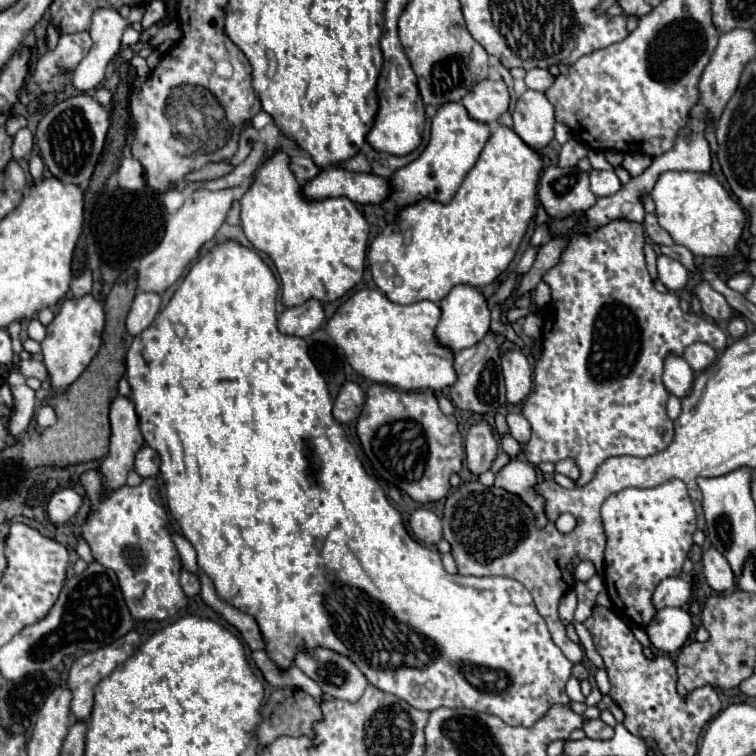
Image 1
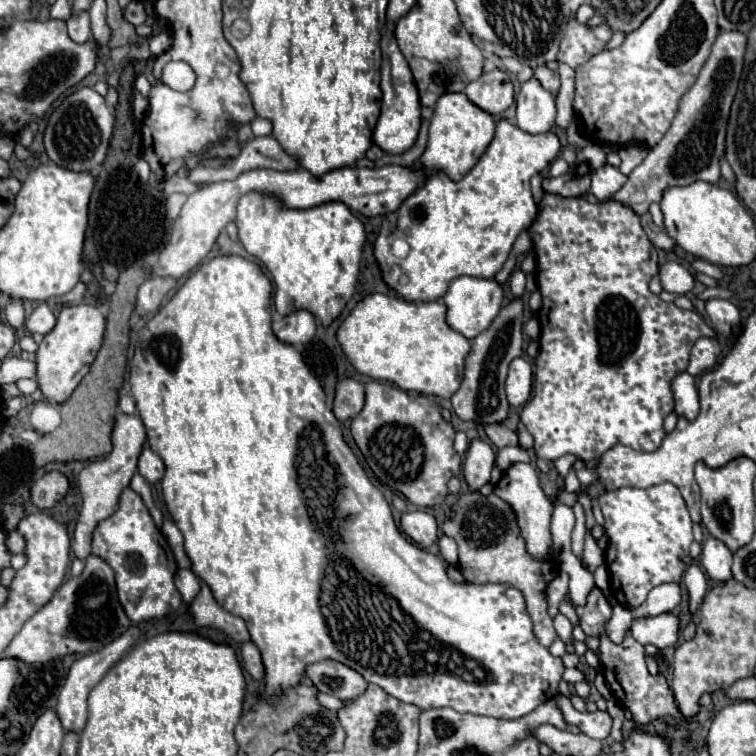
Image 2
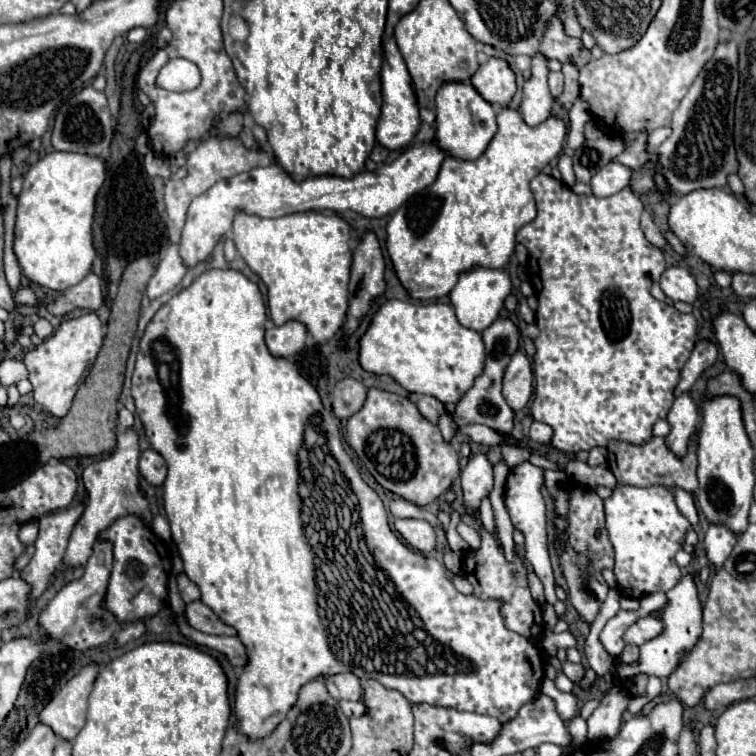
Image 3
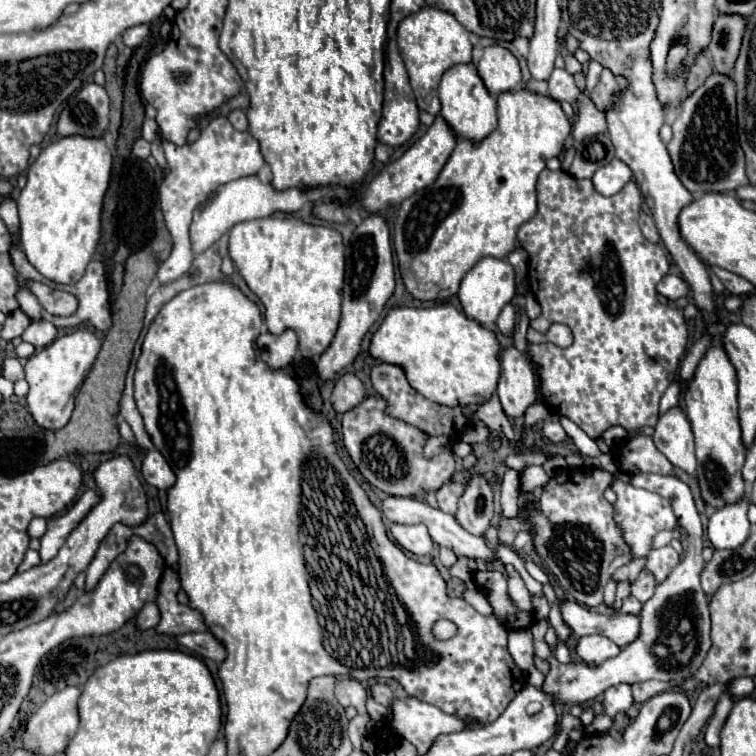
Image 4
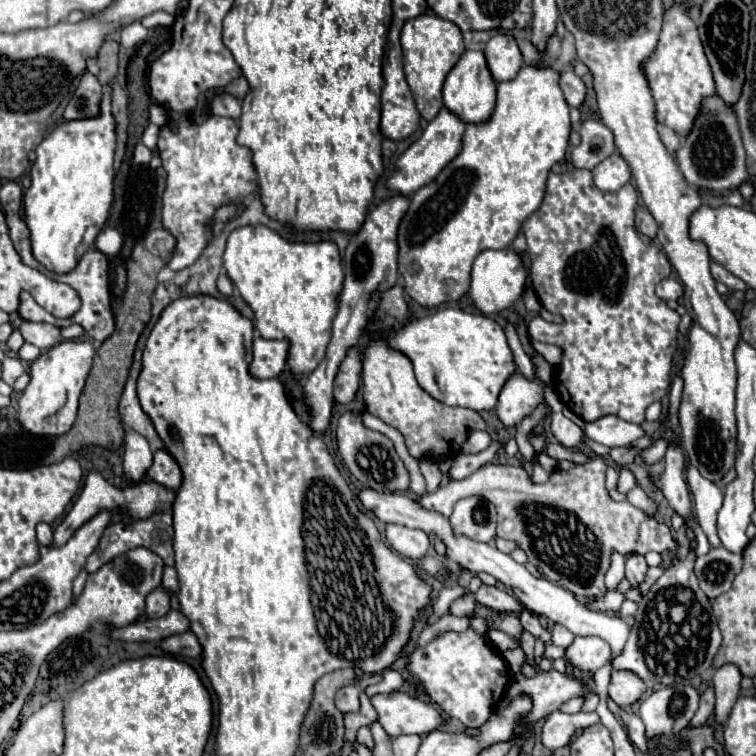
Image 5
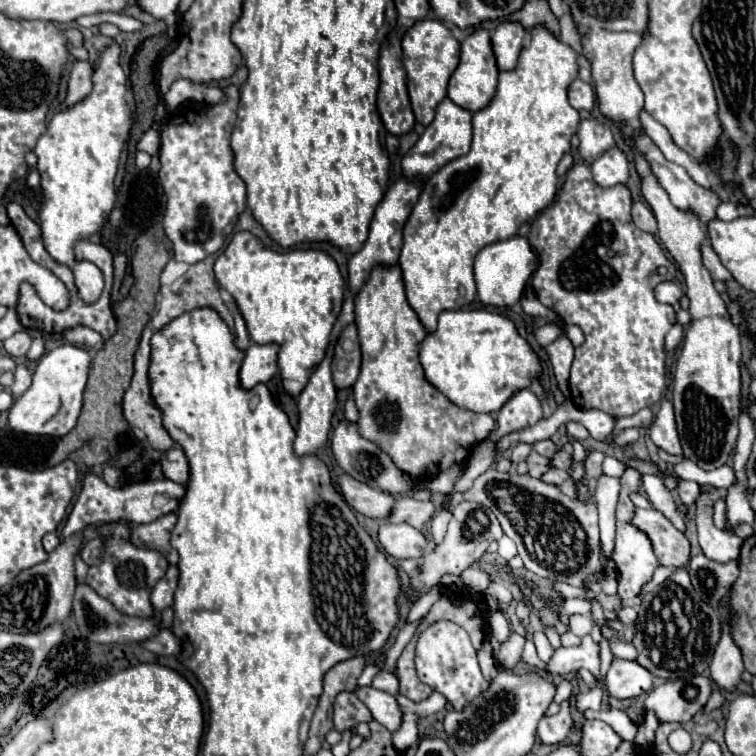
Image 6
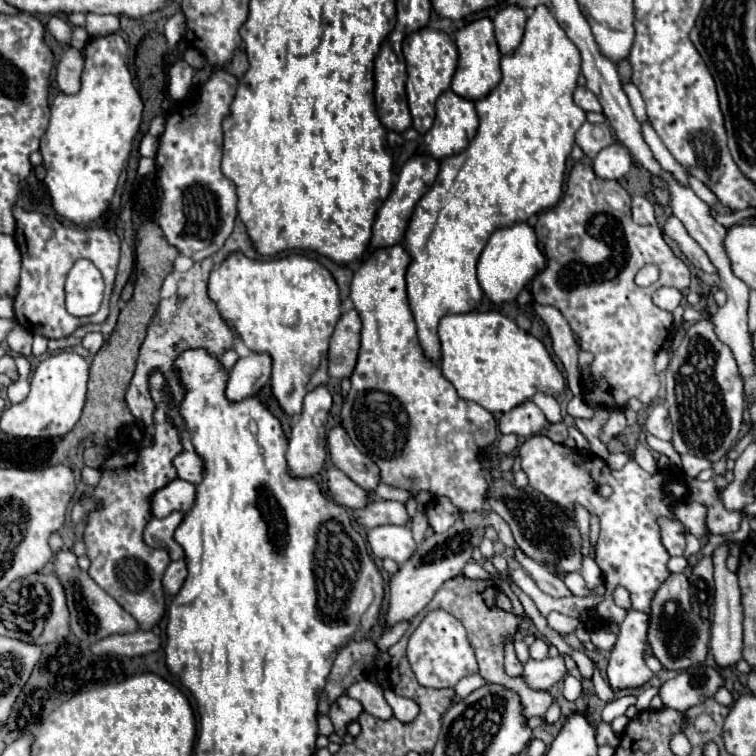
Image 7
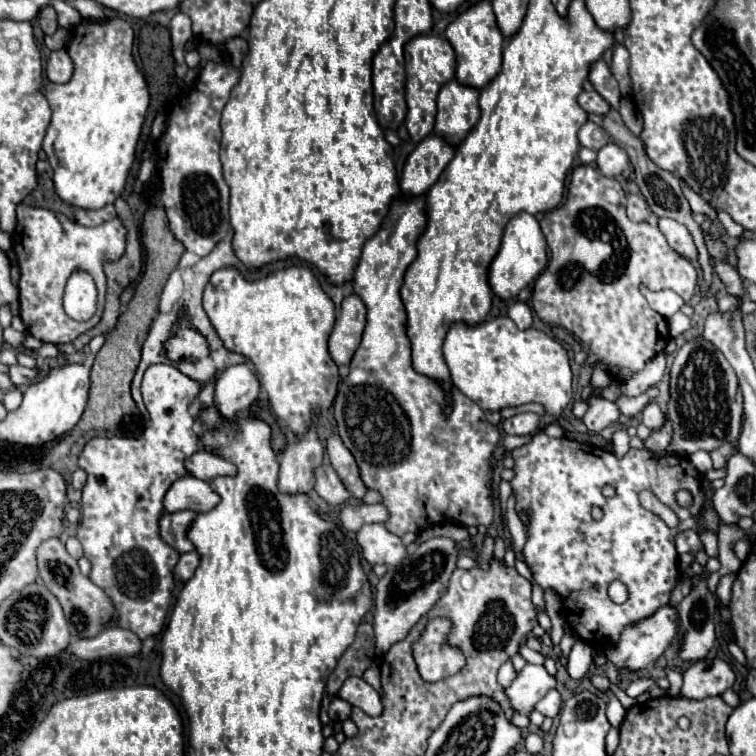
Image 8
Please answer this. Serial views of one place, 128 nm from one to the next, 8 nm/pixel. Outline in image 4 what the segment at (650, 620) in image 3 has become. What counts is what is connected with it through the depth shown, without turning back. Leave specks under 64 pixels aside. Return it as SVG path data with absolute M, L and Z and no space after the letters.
M556 600L560 614L564 622L572 628L576 636L588 636L588 634L600 634L610 638L614 644L624 648L632 640L636 640L640 632L640 620L638 616L622 614L622 612L596 612L590 610L578 602L570 600Z

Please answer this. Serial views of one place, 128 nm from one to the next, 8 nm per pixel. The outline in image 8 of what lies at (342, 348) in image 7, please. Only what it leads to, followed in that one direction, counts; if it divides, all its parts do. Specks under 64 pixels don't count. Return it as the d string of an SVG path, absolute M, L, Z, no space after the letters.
M350 294L342 300L340 314L336 318L334 330L330 334L330 356L340 364L350 364L356 352L362 332L366 328L366 306L358 294Z

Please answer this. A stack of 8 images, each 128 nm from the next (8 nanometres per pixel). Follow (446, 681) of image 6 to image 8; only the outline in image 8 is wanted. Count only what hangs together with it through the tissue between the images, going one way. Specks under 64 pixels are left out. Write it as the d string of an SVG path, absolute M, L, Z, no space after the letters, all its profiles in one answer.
M430 620L420 640L414 644L414 660L418 664L420 676L428 682L436 682L444 676L456 674L464 666L464 656L460 650L446 646L448 620Z

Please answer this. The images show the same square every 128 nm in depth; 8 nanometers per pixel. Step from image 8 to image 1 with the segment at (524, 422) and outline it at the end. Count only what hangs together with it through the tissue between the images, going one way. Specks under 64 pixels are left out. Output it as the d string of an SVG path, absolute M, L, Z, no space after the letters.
M520 350L506 352L502 356L502 372L506 380L506 400L510 404L520 404L532 388L532 368L528 358Z

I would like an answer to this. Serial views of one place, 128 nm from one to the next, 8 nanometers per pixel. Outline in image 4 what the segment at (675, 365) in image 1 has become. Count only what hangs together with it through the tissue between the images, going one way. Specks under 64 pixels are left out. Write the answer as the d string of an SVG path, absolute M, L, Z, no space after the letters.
M670 408L660 416L654 436L656 448L678 468L688 472L696 480L696 456L694 456L694 436L686 414L682 408Z

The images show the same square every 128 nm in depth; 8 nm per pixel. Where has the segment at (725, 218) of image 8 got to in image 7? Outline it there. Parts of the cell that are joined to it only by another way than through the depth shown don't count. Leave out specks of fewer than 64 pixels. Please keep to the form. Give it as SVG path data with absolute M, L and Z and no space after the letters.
M690 176L690 186L692 186L692 190L696 192L696 196L698 196L698 198L702 198L710 208L714 208L714 206L716 206L716 202L718 202L718 200L716 200L716 196L714 196L714 194L712 194L712 192L710 192L710 190L700 182L700 180L696 180L696 178L692 178L692 176Z

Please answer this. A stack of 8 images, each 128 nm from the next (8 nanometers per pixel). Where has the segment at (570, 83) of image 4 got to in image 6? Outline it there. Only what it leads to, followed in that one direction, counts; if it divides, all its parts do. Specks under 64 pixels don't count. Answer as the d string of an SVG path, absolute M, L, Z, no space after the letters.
M574 80L568 88L568 98L570 98L570 104L576 108L576 110L592 110L596 106L596 94L594 94L594 88L582 80Z

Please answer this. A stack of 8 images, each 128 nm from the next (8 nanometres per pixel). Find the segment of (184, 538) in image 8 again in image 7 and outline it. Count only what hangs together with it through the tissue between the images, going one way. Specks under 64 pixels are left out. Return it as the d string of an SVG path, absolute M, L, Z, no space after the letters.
M172 512L166 518L152 518L144 530L144 540L152 548L164 548L172 560L180 560L184 556L182 546L174 540L174 530L180 526L184 514L182 512Z

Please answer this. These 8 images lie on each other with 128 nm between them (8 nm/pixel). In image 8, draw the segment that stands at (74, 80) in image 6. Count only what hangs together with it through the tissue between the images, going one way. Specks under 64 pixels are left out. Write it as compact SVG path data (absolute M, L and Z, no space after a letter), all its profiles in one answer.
M54 50L46 64L46 76L50 82L68 82L72 76L72 60L66 50Z

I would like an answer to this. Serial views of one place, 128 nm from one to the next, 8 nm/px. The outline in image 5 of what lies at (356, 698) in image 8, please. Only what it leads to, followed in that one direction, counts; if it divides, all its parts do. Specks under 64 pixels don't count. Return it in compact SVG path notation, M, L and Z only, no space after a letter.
M406 692L376 694L370 698L378 712L378 722L390 736L428 734L442 724L440 714L422 698Z

